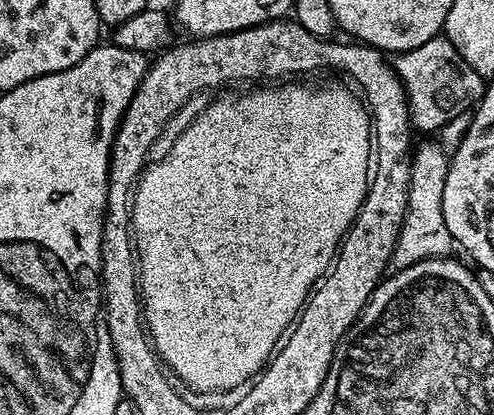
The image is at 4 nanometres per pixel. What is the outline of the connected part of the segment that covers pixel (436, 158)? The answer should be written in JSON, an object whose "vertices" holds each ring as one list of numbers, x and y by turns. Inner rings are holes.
{"vertices":[[435,139,421,144,418,142,412,152,406,214,390,260,396,270,410,267,421,260,446,258,455,249,450,229,444,220,442,205,449,161,450,156]]}

